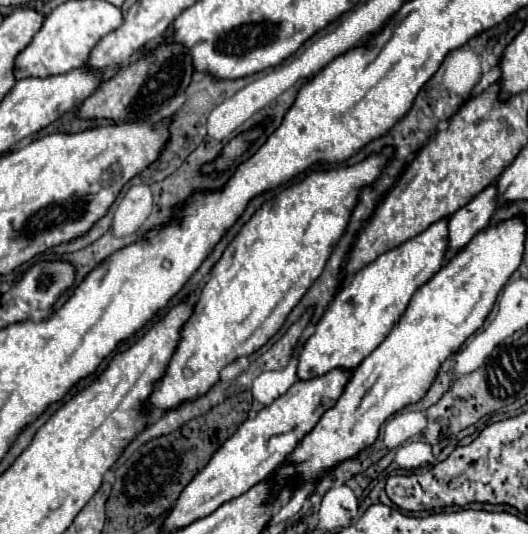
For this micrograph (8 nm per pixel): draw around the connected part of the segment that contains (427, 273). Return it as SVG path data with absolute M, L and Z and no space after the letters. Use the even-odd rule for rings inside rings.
M442 218L408 242L380 254L354 276L346 278L316 324L314 334L298 352L298 378L308 380L326 374L332 368L356 368L390 334L408 308L412 294L442 268L446 252L448 218Z

